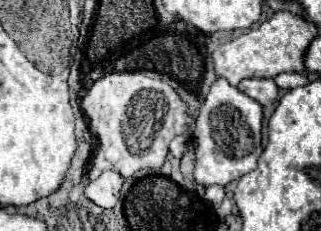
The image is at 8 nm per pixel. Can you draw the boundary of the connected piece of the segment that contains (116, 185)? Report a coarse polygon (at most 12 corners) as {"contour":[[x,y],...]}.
{"contour":[[104,171],[84,195],[104,209],[120,197],[124,177]]}

